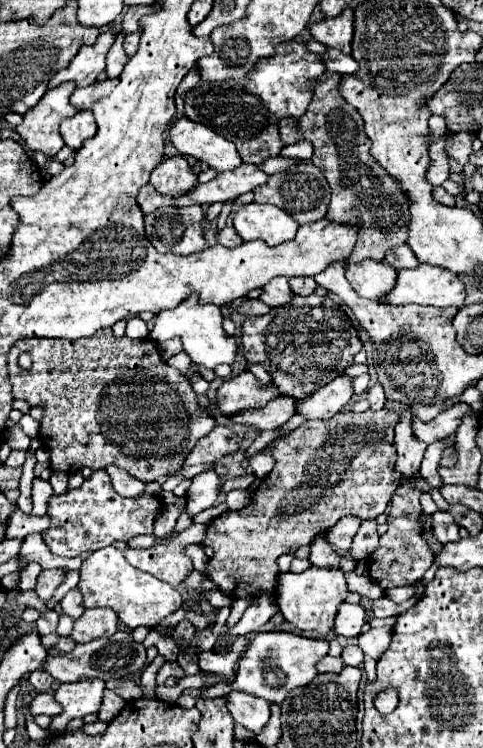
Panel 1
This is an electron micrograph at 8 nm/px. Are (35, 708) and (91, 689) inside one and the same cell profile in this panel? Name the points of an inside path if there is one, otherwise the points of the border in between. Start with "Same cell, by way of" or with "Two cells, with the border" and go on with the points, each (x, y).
Two cells, with the border (52, 717), (56, 715), (61, 715), (64, 712), (64, 708), (59, 703), (56, 703), (55, 697), (53, 696), (53, 691)

